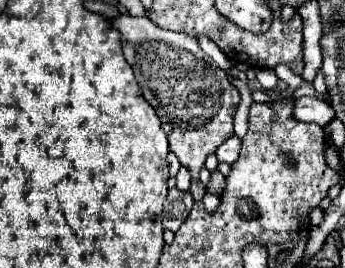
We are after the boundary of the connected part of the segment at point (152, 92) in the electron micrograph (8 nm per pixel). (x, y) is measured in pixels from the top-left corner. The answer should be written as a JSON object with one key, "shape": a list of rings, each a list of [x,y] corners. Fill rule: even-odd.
{"shape":[[[120,16],[118,20],[112,20],[112,28],[122,32],[124,58],[130,62],[144,98],[156,110],[162,128],[168,134],[170,150],[180,164],[190,170],[192,180],[198,182],[206,158],[214,154],[222,142],[234,136],[232,122],[240,102],[238,88],[234,88],[226,72],[202,52],[198,38],[194,36],[164,30],[146,16]]]}

